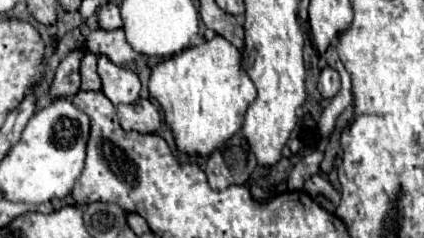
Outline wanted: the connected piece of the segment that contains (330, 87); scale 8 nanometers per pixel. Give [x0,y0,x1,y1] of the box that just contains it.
[319,67,341,99]

